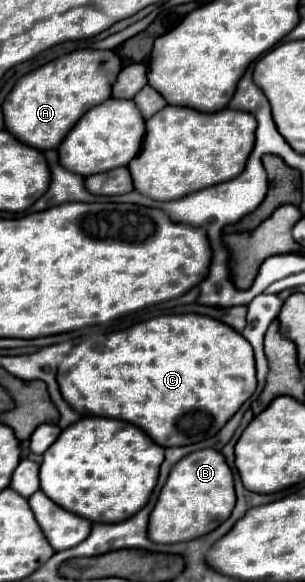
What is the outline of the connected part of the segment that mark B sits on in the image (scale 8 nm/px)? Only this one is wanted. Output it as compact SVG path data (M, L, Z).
M216 449L194 451L172 467L160 491L158 503L150 513L148 537L154 543L180 543L198 539L214 531L220 523L224 523L230 517L234 503L236 495L234 495L232 471L226 465L224 455Z

